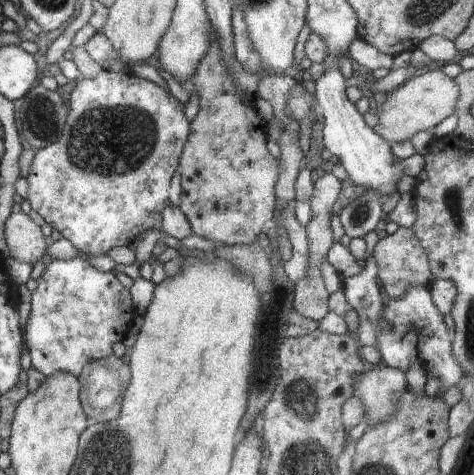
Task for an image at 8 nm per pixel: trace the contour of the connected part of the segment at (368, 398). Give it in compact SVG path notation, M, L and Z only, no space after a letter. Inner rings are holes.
M376 367L355 381L355 396L366 406L368 426L388 419L398 398L407 391L404 372L399 367Z

